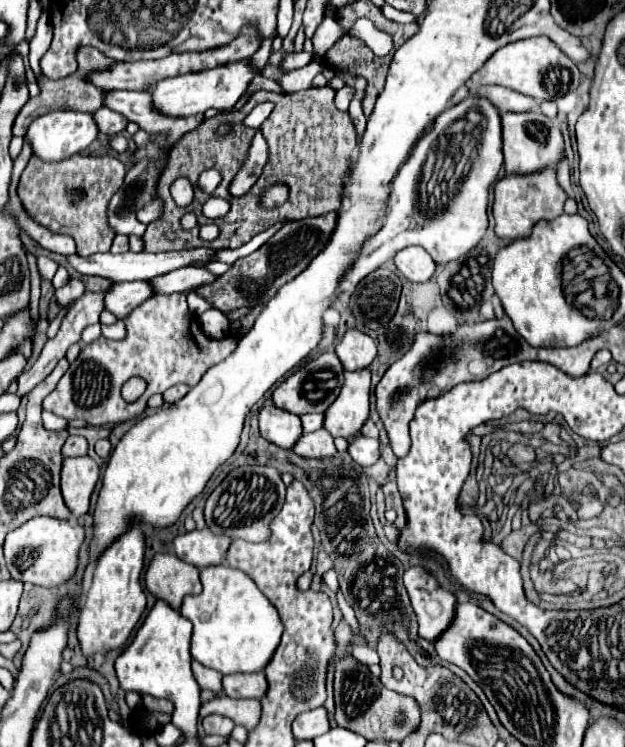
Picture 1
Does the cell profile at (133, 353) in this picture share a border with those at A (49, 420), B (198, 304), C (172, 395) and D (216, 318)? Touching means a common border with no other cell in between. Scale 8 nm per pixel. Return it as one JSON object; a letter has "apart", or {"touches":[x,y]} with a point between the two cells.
{"A":{"touches":[55,414]},"B":{"touches":[188,307]},"C":{"touches":[177,384]},"D":{"touches":[216,338]}}

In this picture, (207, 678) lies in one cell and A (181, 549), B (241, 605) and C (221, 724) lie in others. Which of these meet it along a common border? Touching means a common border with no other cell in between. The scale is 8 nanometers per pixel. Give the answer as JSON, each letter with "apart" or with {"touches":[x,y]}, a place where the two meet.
{"A":"apart","B":{"touches":[209,667]},"C":"apart"}

